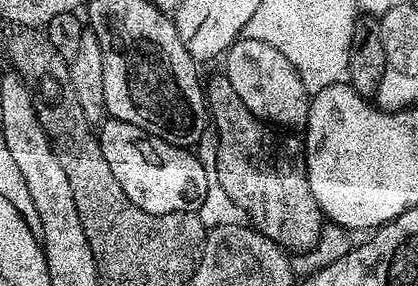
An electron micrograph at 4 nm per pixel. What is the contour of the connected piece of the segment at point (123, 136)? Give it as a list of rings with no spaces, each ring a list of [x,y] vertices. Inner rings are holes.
[[[112,118],[106,119],[100,125],[99,139],[103,158],[107,158],[107,166],[111,166],[111,174],[115,174],[119,186],[123,186],[123,194],[127,194],[127,198],[131,198],[135,206],[151,214],[200,213],[202,211],[201,207],[204,206],[205,199],[209,196],[211,176],[204,163],[198,157],[197,160],[193,157],[192,151],[176,148],[173,144],[168,144],[166,140],[160,140],[153,132],[145,132],[139,126]]]

